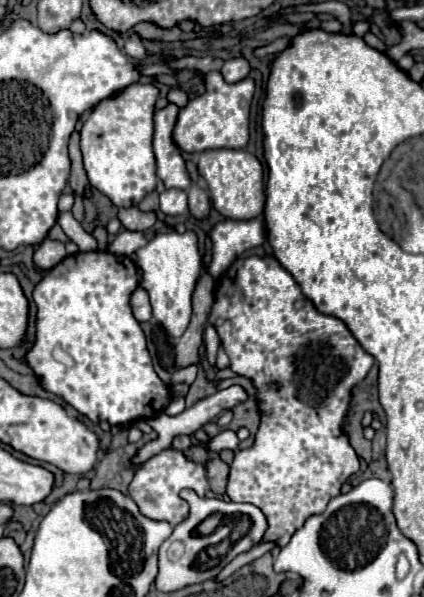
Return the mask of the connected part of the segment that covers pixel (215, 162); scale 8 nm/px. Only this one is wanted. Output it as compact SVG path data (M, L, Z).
M207 150L199 154L199 174L207 180L215 210L231 220L257 218L265 206L263 168L259 160L245 150Z

